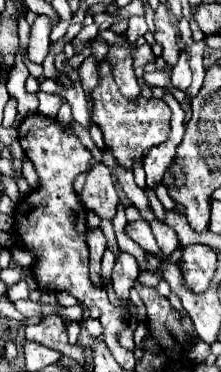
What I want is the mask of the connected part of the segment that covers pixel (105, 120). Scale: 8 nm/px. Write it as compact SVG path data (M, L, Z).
M100 64L98 74L100 74L100 82L98 82L98 88L92 92L94 122L100 126L100 130L104 134L104 142L114 150L116 160L124 168L132 168L132 158L142 158L148 148L168 140L168 136L170 136L170 108L166 102L156 100L156 98L152 98L152 100L138 98L138 102L126 100L118 92L108 64Z

